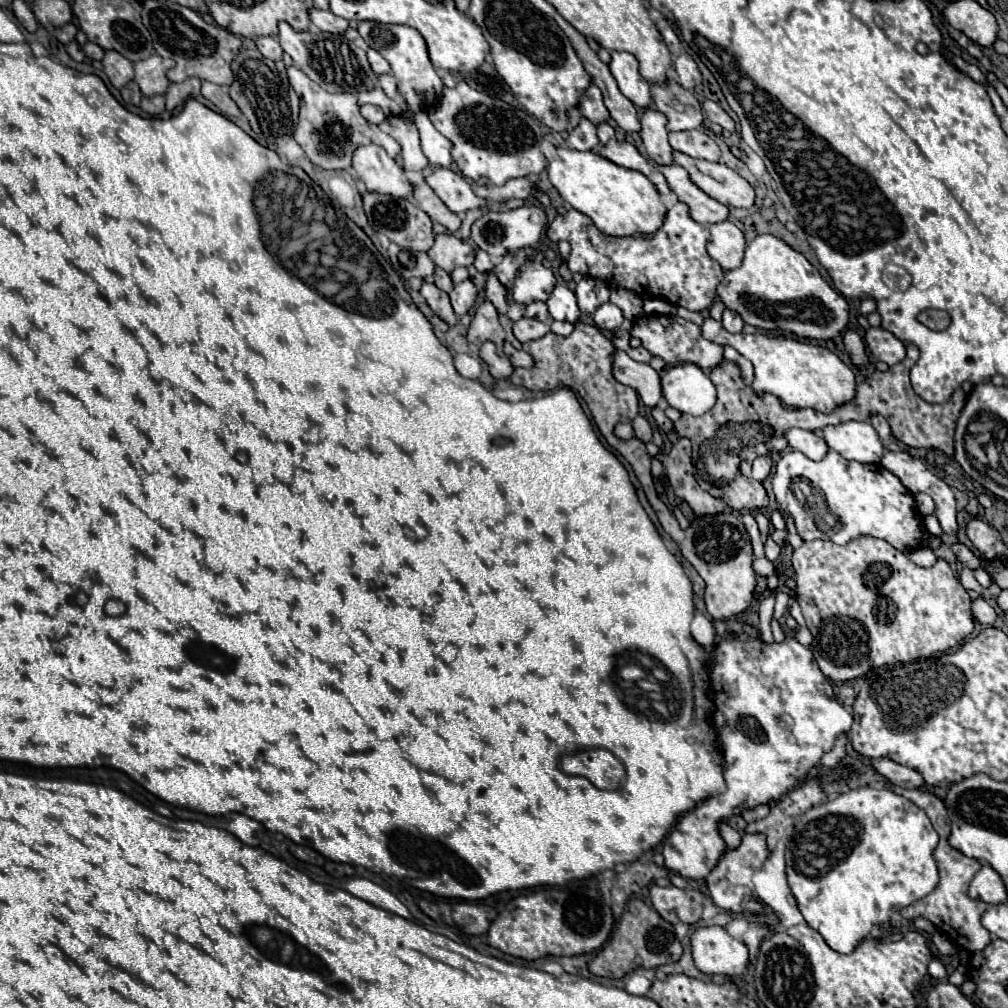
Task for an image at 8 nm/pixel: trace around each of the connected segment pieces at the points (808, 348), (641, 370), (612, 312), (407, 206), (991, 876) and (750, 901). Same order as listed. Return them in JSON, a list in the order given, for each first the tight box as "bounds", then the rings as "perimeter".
[{"bounds":[703,317,855,411],"perimeter":[[[711,317],[703,323],[703,335],[719,345],[735,347],[743,357],[753,363],[753,391],[757,395],[771,393],[787,407],[811,407],[815,411],[833,411],[835,407],[855,397],[855,375],[853,371],[827,347],[813,345],[807,341],[769,335],[769,333],[729,333],[721,321]]]},{"bounds":[613,351,663,409],"perimeter":[[[615,351],[613,371],[615,371],[615,379],[633,387],[639,393],[641,401],[649,409],[655,409],[659,405],[659,401],[663,399],[663,395],[661,395],[661,377],[647,363],[637,363],[627,353]]]},{"bounds":[593,303,625,331],"perimeter":[[[603,303],[595,313],[593,313],[593,319],[595,319],[595,325],[601,329],[601,331],[617,331],[621,327],[621,323],[625,321],[623,317],[623,311],[613,305],[613,303]]]},{"bounds":[363,193,435,251],"perimeter":[[[365,193],[363,195],[363,209],[367,213],[367,219],[369,219],[369,225],[387,235],[389,241],[401,245],[401,247],[407,247],[407,249],[413,249],[413,251],[429,251],[433,247],[433,241],[435,241],[435,235],[431,231],[431,219],[425,211],[421,211],[419,207],[415,207],[411,201],[407,199],[397,199],[397,197],[391,197],[391,195],[379,195],[379,193]]]},{"bounds":[969,863,1007,905],"perimeter":[[[981,863],[981,869],[975,873],[971,887],[969,887],[969,897],[977,897],[991,905],[1007,901],[1003,879],[989,863]]]},{"bounds":[705,833,771,915],"perimeter":[[[741,833],[741,843],[737,849],[727,847],[717,865],[711,869],[711,873],[705,877],[705,885],[707,885],[707,895],[711,899],[711,903],[715,907],[719,907],[725,913],[731,915],[739,915],[739,913],[751,913],[751,915],[765,915],[763,903],[757,897],[753,885],[751,885],[751,877],[755,871],[761,871],[763,863],[769,859],[771,851],[767,847],[765,835],[763,833]]]}]

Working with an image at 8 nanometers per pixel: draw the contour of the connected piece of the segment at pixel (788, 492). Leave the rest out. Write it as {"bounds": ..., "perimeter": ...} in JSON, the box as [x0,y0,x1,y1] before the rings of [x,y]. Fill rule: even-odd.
{"bounds":[773,449,927,553],"perimeter":[[[789,449],[777,461],[773,491],[781,511],[793,515],[803,541],[825,539],[845,545],[859,535],[871,535],[903,553],[927,545],[927,531],[913,493],[903,487],[899,477],[881,465],[849,461],[837,451],[829,451],[821,461],[811,461],[801,451]]]}

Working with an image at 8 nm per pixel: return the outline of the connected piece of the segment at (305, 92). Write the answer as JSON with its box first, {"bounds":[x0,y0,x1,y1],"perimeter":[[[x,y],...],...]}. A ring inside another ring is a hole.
{"bounds":[287,67,401,169],"perimeter":[[[287,67],[287,75],[289,75],[289,83],[293,85],[295,93],[301,97],[299,125],[293,133],[293,137],[317,167],[321,167],[321,169],[349,169],[353,151],[359,145],[367,145],[367,143],[379,143],[391,157],[397,157],[401,153],[401,147],[393,137],[381,133],[381,129],[377,131],[375,125],[371,125],[369,121],[365,121],[361,117],[355,95],[327,93],[297,67]]]}

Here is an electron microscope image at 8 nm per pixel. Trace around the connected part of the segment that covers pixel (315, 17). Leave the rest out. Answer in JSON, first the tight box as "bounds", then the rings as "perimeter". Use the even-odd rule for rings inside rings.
{"bounds":[309,9,349,35],"perimeter":[[[311,9],[309,11],[311,15],[311,21],[321,29],[321,31],[327,31],[327,33],[333,33],[333,35],[343,35],[349,27],[349,23],[341,17],[337,17],[335,13],[331,11],[321,11],[321,9]]]}

